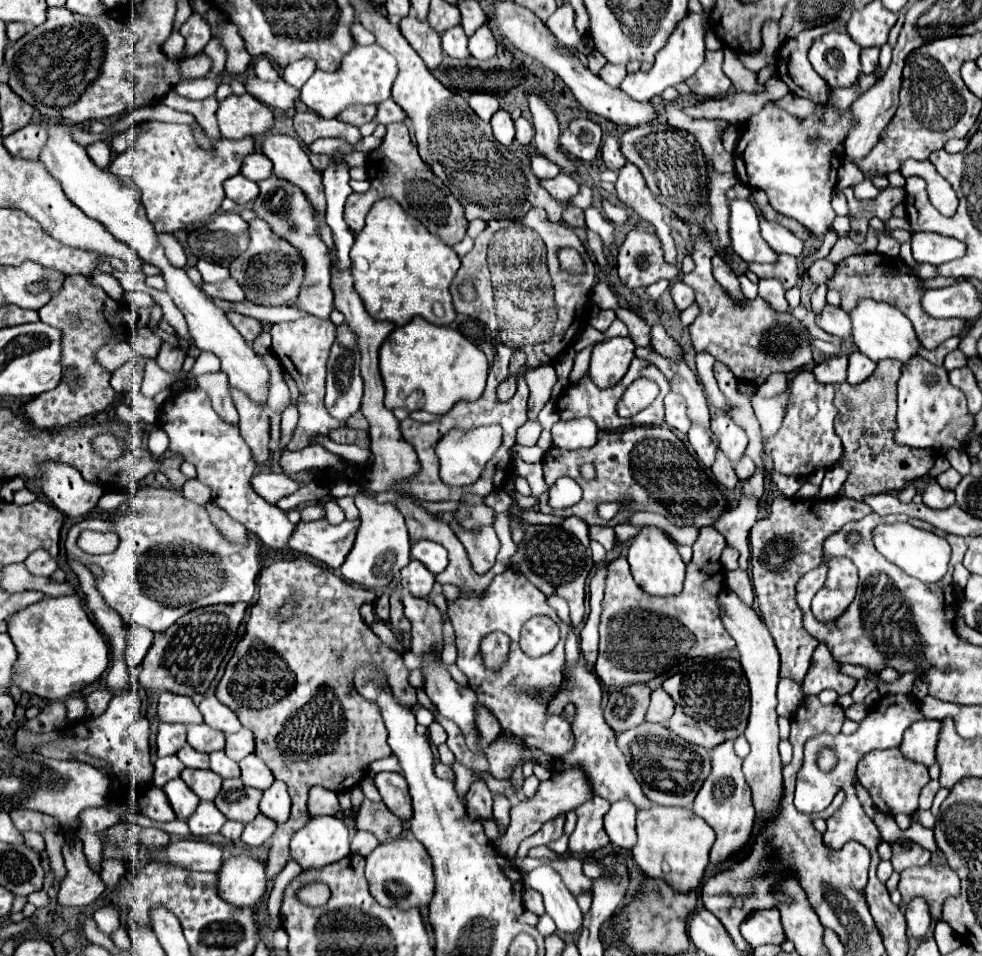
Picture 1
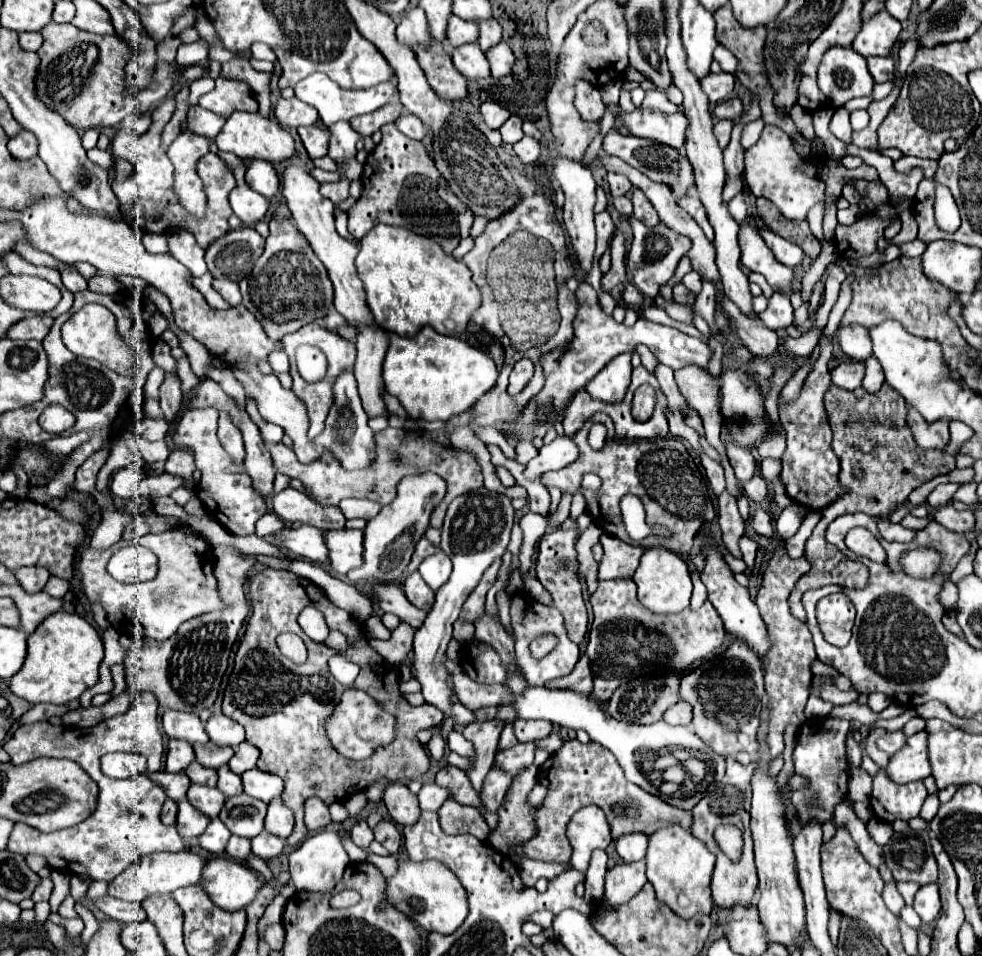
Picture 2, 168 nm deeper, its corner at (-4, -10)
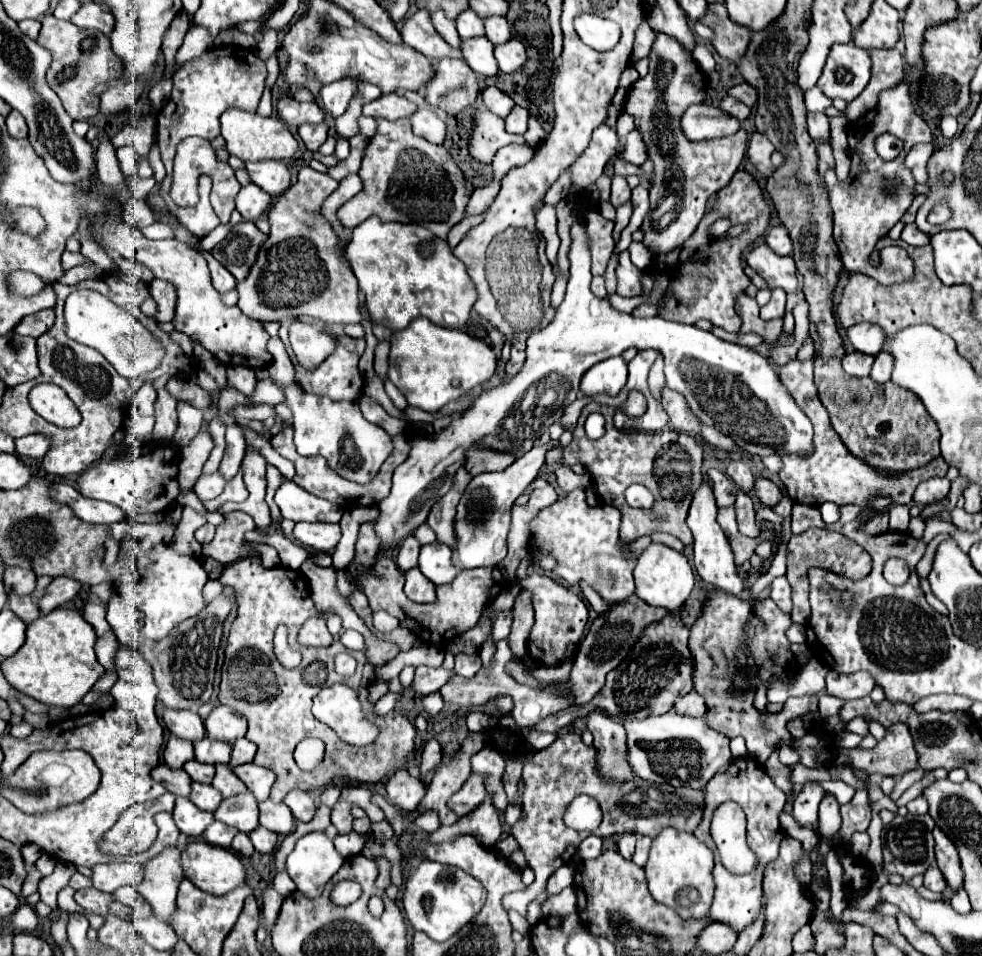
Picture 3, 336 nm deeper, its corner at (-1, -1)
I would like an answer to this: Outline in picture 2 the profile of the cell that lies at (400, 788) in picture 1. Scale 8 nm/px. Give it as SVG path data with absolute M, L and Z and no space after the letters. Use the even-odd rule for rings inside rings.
M402 782L388 784L388 788L384 792L384 804L386 804L392 820L402 824L402 826L414 824L420 816L418 798Z

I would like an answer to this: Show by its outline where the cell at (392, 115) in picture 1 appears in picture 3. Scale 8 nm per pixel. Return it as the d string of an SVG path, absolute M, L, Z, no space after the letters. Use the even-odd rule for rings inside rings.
M419 109L417 113L411 115L411 125L413 125L413 133L425 137L431 143L441 145L445 141L447 135L447 127L441 115L437 115L435 111L429 109Z

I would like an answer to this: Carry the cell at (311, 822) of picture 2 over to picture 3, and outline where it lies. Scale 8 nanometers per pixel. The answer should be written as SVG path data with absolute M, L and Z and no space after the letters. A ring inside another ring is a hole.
M289 791L285 795L285 801L283 803L291 809L291 813L293 813L293 817L297 821L305 821L305 823L313 819L315 809L317 809L313 797L307 791Z

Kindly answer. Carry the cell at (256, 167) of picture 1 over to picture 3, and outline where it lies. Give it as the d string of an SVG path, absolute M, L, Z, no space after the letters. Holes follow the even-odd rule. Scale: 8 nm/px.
M255 161L255 163L247 163L247 171L251 181L261 187L263 191L267 191L269 195L281 195L285 189L289 189L289 169L283 161Z

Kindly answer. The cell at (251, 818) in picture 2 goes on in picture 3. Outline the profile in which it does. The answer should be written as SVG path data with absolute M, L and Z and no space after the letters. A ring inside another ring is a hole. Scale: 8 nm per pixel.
M249 791L223 799L219 809L215 811L215 819L223 821L225 825L237 827L243 833L251 833L259 825L257 801Z

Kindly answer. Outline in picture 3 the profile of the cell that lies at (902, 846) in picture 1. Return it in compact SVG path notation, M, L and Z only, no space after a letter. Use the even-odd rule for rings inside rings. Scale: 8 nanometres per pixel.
M907 813L905 817L897 815L889 825L885 825L881 831L885 873L897 873L905 881L925 873L935 863L933 835L931 835L933 827L935 827L935 821L929 815L911 815L911 813Z

